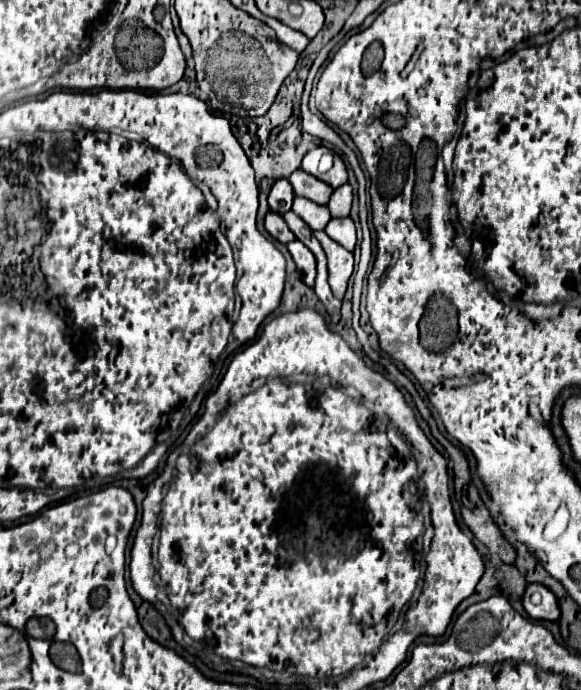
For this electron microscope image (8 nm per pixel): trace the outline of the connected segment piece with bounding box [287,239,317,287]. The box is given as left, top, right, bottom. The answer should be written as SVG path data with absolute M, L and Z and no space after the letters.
M291 241L289 245L287 245L287 249L289 249L289 253L291 253L291 257L293 257L293 261L295 261L295 265L297 265L297 271L299 271L299 275L301 275L301 279L305 281L305 285L309 285L309 287L313 287L313 283L315 283L315 257L313 257L313 253L301 243L301 241Z

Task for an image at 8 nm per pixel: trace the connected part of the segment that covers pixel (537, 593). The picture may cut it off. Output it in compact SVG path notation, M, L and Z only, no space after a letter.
M531 583L523 595L523 607L531 619L543 619L543 621L557 621L561 617L559 605L555 595L537 583Z

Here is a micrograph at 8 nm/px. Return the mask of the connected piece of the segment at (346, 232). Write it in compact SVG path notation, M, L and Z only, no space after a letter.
M351 217L331 219L325 227L325 233L333 241L337 241L341 247L345 247L347 251L353 251L353 247L355 247L355 223L351 221Z

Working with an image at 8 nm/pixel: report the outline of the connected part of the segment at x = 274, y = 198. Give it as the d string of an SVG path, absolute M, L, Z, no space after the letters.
M277 179L275 185L271 187L271 193L269 193L269 207L271 211L275 213L285 213L291 209L291 203L293 203L293 191L291 191L291 183L287 179Z

